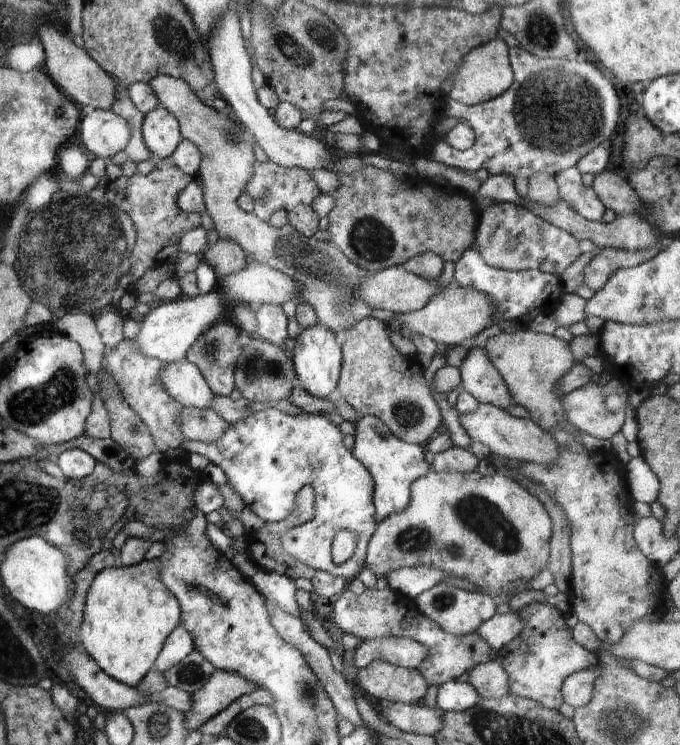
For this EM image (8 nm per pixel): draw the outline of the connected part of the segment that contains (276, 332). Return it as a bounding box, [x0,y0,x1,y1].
[255,303,288,350]

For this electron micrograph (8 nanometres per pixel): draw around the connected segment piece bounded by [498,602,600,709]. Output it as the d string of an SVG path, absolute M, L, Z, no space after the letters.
M532 602L518 612L525 620L524 630L504 647L498 659L508 673L510 694L558 709L562 703L564 680L574 672L596 666L600 662L599 656L573 639L572 628L566 625L566 615L549 603Z

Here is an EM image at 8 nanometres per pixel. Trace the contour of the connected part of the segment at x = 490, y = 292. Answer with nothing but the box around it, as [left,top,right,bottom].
[453,247,564,320]

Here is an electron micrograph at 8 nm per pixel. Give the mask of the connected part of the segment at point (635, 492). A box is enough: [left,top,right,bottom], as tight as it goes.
[624,457,660,506]

